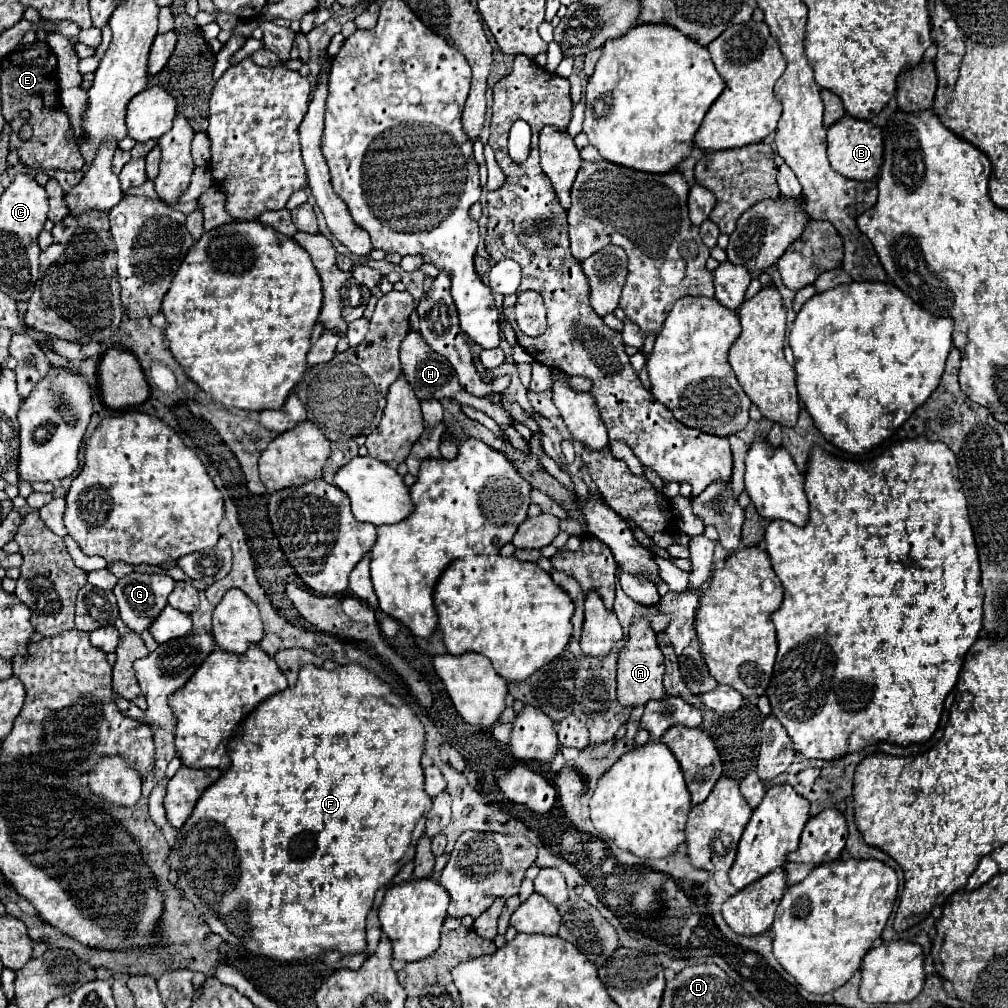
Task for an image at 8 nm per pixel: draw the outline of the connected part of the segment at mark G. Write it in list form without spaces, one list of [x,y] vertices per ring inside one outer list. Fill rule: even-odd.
[[[132,572],[120,578],[114,588],[114,596],[118,600],[122,622],[136,634],[148,630],[168,604],[172,588],[174,580],[166,574]]]

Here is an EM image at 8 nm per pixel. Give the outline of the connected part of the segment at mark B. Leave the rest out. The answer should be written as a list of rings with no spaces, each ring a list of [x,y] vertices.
[[[844,116],[828,128],[828,160],[836,172],[852,180],[872,180],[882,166],[882,132],[868,120]]]

